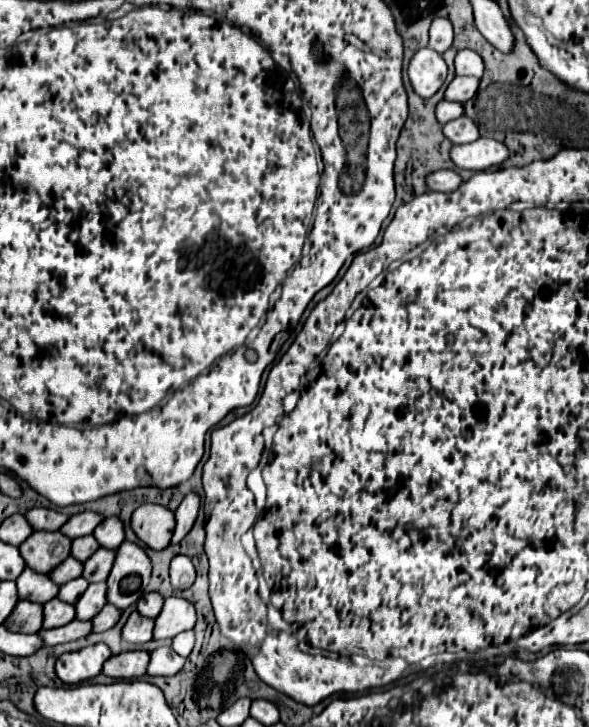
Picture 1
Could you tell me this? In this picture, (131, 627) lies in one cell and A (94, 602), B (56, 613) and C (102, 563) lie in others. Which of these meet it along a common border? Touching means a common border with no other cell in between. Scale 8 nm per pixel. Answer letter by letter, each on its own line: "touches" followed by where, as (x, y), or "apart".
A: apart
B: apart
C: apart

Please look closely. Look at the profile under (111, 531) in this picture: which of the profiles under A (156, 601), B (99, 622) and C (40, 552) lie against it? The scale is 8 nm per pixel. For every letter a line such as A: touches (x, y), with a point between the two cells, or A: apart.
A: apart
B: apart
C: apart

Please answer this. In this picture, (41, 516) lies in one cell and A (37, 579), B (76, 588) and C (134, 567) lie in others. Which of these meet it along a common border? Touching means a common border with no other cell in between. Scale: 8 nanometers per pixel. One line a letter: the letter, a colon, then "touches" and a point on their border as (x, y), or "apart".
A: apart
B: apart
C: apart

